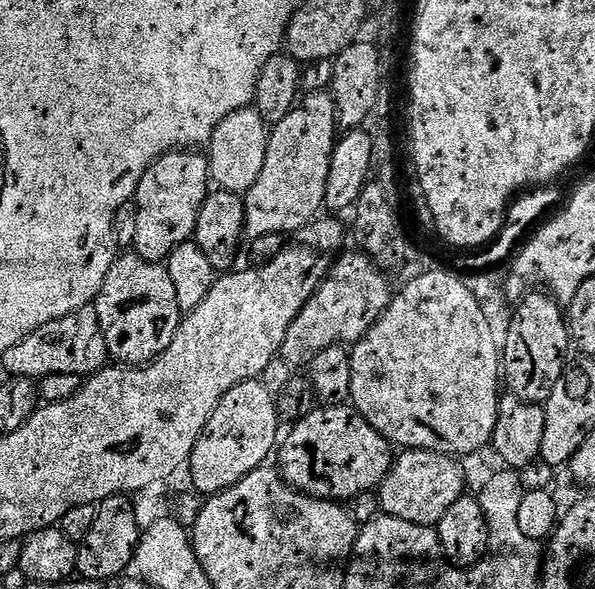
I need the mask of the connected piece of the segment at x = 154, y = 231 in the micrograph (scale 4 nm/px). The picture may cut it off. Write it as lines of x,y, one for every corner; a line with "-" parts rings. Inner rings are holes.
196,150
165,152
143,172
132,199
134,206
133,251
151,263
165,261
183,240
191,239
198,214
210,192
209,159

